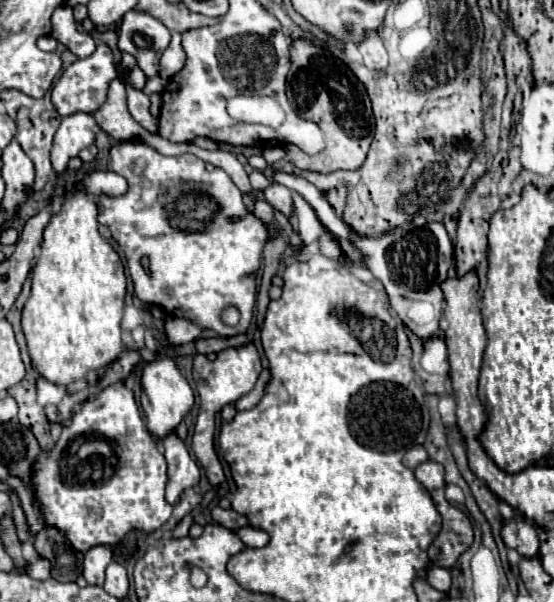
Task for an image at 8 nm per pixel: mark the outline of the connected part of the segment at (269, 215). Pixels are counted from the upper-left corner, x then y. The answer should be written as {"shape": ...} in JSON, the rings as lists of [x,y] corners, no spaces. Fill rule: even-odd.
{"shape":[[[255,202],[255,210],[253,210],[253,214],[263,222],[263,224],[271,224],[271,222],[275,222],[275,218],[273,218],[273,208],[267,204],[267,202]]]}

